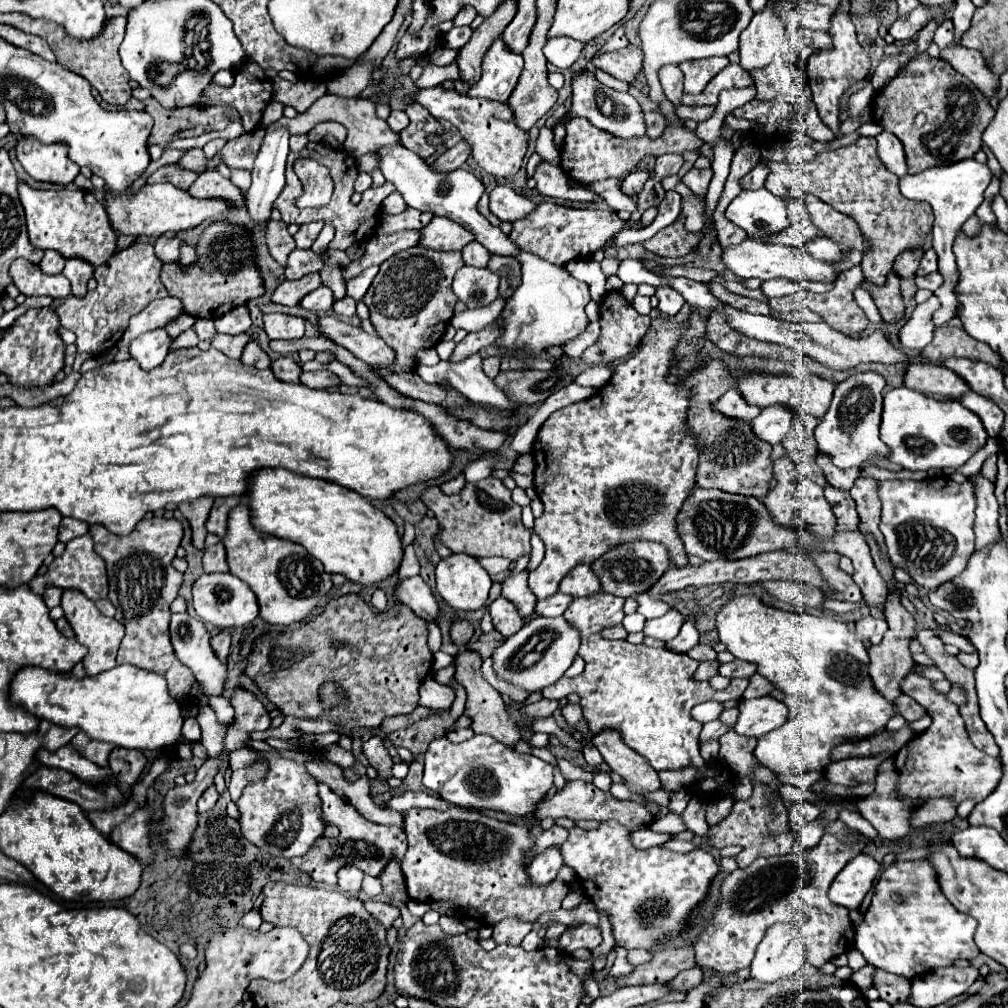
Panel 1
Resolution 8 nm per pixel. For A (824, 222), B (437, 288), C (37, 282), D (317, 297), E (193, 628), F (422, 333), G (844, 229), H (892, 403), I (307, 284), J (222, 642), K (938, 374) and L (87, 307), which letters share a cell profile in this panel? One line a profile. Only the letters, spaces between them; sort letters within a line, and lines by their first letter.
A G
B F
C
D
E
H
I
J
K
L

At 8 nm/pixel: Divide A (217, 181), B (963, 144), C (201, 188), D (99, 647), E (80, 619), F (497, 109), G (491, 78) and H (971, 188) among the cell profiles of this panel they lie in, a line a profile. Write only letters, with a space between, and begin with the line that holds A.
A C
B
D E
F
G
H

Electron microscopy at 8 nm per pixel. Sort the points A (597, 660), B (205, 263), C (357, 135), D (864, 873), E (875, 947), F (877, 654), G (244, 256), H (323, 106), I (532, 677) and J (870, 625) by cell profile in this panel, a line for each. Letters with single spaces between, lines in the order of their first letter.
A
B G
C H
D
E
F
I
J

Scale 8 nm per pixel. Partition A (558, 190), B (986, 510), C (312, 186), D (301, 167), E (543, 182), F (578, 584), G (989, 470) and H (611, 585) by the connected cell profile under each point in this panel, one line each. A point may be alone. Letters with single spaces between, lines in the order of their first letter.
A E
B
C D
F
G
H

